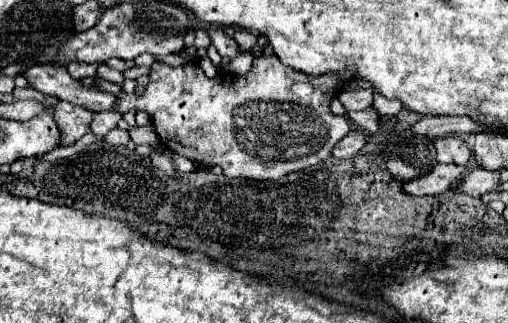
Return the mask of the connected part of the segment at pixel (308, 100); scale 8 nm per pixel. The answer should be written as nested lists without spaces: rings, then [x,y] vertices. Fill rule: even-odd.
[[[269,43],[263,45],[263,57],[253,61],[253,67],[247,75],[223,75],[209,79],[195,63],[169,67],[155,61],[149,77],[151,81],[143,97],[137,97],[135,93],[121,93],[115,109],[119,113],[129,109],[149,113],[151,123],[165,147],[199,165],[219,165],[227,177],[275,181],[287,173],[325,161],[335,143],[351,131],[351,121],[347,117],[331,115],[329,103],[335,95],[339,95],[341,89],[345,89],[355,73],[323,73],[319,77],[307,77],[305,73],[283,65]]]

